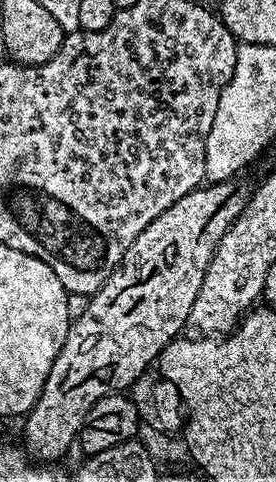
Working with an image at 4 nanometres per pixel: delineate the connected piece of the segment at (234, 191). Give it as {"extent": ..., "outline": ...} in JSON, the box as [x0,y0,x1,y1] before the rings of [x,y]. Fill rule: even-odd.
{"extent":[23,180,249,464],"outline":[[[228,180],[225,182],[212,182],[204,184],[198,190],[190,190],[185,196],[181,196],[181,200],[177,200],[169,209],[161,216],[157,216],[157,220],[153,220],[143,229],[141,236],[137,236],[137,240],[133,240],[133,244],[129,244],[129,248],[125,252],[125,256],[119,262],[119,267],[107,277],[107,282],[102,286],[96,294],[87,298],[87,307],[85,312],[81,312],[81,316],[72,321],[65,344],[61,348],[61,352],[53,360],[53,368],[49,372],[49,376],[45,380],[43,390],[39,394],[39,398],[31,407],[26,415],[27,427],[23,430],[23,438],[27,441],[25,450],[32,459],[38,460],[43,464],[51,464],[66,452],[70,446],[76,445],[79,429],[85,420],[85,416],[89,412],[89,408],[93,408],[93,404],[97,404],[97,400],[101,400],[107,394],[118,394],[120,392],[130,391],[134,382],[143,374],[148,373],[147,366],[158,359],[159,353],[162,352],[169,343],[175,341],[184,333],[185,327],[189,323],[189,312],[193,312],[193,300],[197,300],[197,292],[201,292],[201,280],[205,280],[205,272],[209,268],[209,264],[213,260],[213,252],[217,248],[217,244],[221,240],[221,236],[225,236],[225,232],[229,232],[229,228],[234,224],[236,218],[241,216],[241,212],[245,208],[249,197],[249,186],[240,180]]]}

